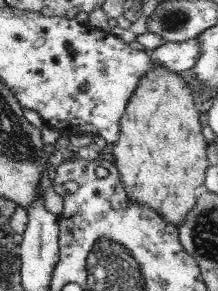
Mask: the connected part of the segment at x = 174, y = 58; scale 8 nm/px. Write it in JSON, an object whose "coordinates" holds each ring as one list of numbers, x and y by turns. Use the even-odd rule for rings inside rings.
{"coordinates":[[198,38,182,42,167,42,152,50,151,59,177,73,192,69,201,55,201,42]]}

